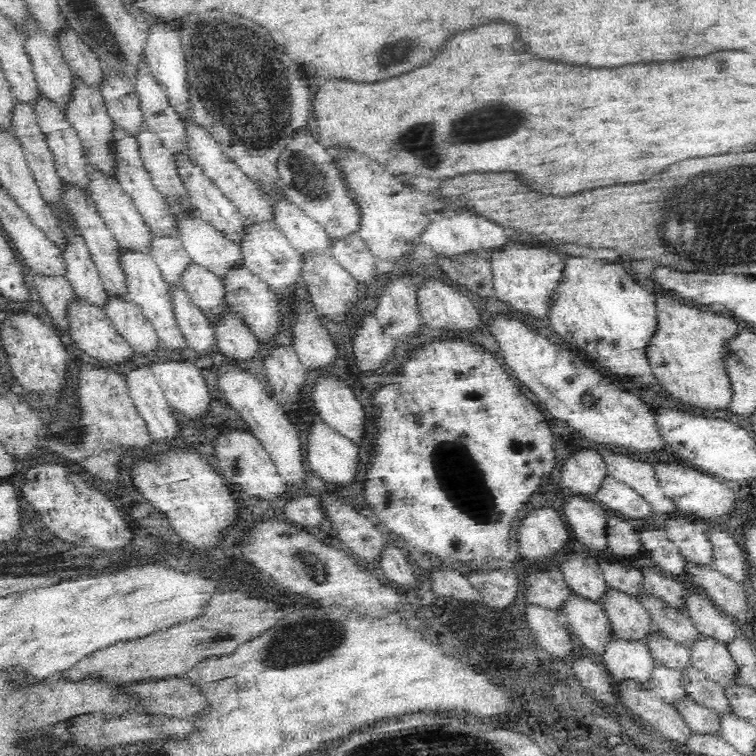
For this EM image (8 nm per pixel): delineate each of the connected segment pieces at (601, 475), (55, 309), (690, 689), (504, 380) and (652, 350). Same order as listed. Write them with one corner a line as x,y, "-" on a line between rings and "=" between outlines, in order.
581,450
572,453
562,465
560,486
574,496
598,496
601,488
612,479
612,472
602,453
=
35,274
33,278
34,288
40,295
40,303
44,305
47,314
52,318
56,330
59,330
61,336
64,336
63,339
71,344
73,334
69,314
71,308
80,302
80,298
70,285
70,281
64,277
44,279
=
696,668
688,669
682,676
689,699
714,712
719,718
734,714
734,708
726,695
726,690
704,678
=
454,339
454,340
443,340
443,341
431,341
425,342
423,347
415,350
411,357
411,361
403,365
403,367
397,372
397,375
392,377
391,382
388,384
383,384
375,395
373,396
373,404
375,404
375,411
377,416
376,421
376,441
373,448
373,455
371,456
371,462
367,468
367,473
364,477
364,488
365,500
368,504
369,510
381,521
383,528
389,529
392,534
398,534
402,540
410,542
416,550
428,554
428,558
432,558
434,562
438,562
438,566
450,566
450,568
456,568
456,570
462,570
462,572
474,572
483,573
484,571
498,571
504,570
504,558
506,554
510,552
510,544
512,544
512,524
514,524
514,518
528,506
532,506
532,498
534,494
538,494
542,488
546,488
550,484
550,478
552,478
552,472
558,468
558,458
556,458
556,444
554,444
554,434
550,432
550,426
546,422
546,418
542,416
542,412
536,408
536,405
530,401
523,394
518,392
518,386
508,377
508,375
501,369
500,361
496,360
491,356
490,353
482,350
478,345
470,344
469,340
464,339
=
656,293
659,327
647,348
654,374
670,398
694,412
728,412
733,406
729,344
740,334
736,320
688,308
678,300

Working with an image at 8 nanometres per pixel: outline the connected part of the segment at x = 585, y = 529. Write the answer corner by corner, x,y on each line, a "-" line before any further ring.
574,498
561,506
561,514
567,518
573,535
584,544
588,554
611,558
607,520
613,516
612,512
606,511
598,502

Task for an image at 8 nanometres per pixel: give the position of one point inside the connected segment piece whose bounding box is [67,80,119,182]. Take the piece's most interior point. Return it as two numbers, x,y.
87,113

